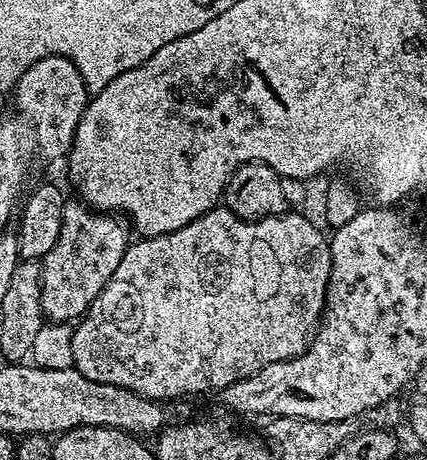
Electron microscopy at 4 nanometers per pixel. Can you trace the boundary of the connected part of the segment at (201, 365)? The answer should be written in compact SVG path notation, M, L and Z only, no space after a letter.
M227 208L207 210L201 218L196 218L181 230L175 230L153 238L141 237L133 241L122 256L114 276L98 292L90 304L88 313L75 323L72 331L72 365L86 380L98 380L98 384L114 384L143 398L184 398L187 394L208 394L211 390L223 392L227 386L249 378L254 372L266 368L271 362L290 360L304 353L308 343L324 313L324 301L328 295L328 281L332 257L328 247L329 239L325 231L299 212L275 214L269 218L257 218L255 222L245 222Z

